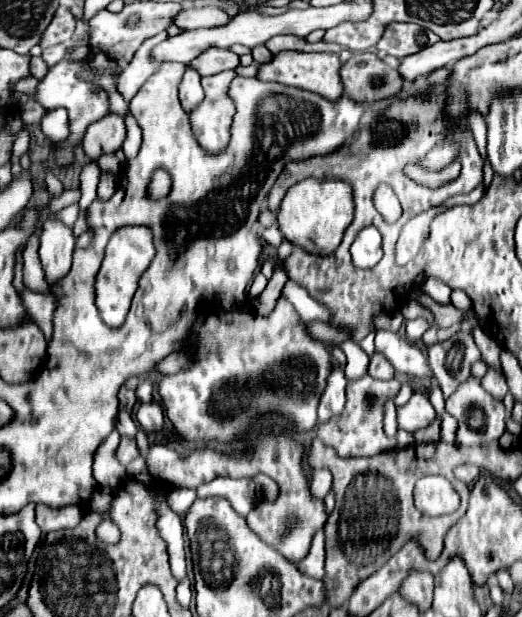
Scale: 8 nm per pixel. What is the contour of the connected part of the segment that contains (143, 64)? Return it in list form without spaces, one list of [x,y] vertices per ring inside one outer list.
[[[158,34],[158,36],[144,40],[142,46],[138,48],[138,52],[134,54],[130,66],[126,66],[126,70],[122,70],[122,74],[118,76],[118,92],[122,94],[122,98],[126,102],[130,102],[134,98],[136,90],[160,68],[160,64],[154,64],[150,60],[150,50],[164,38],[166,38],[166,34]]]

